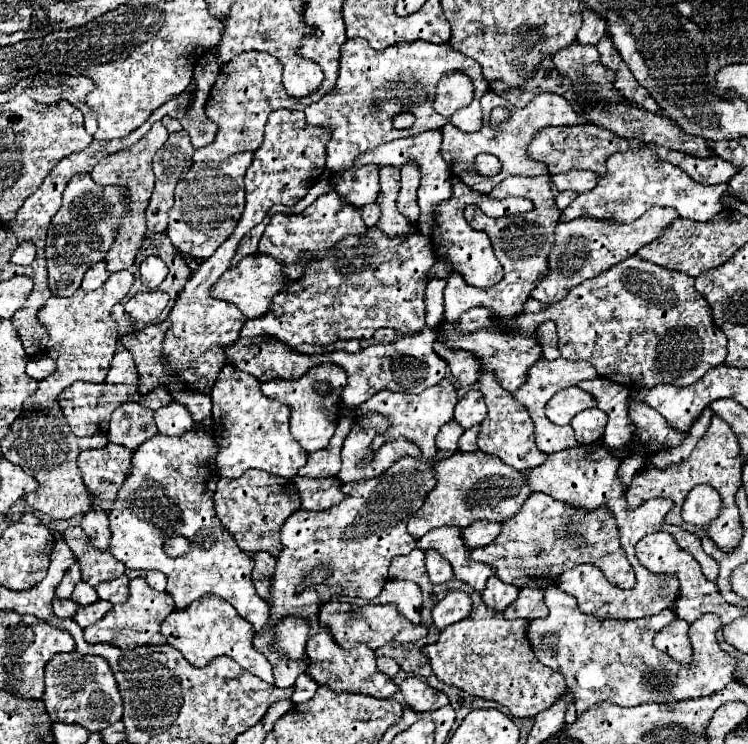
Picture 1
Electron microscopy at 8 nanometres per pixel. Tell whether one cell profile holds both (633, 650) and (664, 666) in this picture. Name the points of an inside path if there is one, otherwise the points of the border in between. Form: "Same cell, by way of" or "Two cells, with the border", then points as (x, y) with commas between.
Same cell, by way of (647, 656)

